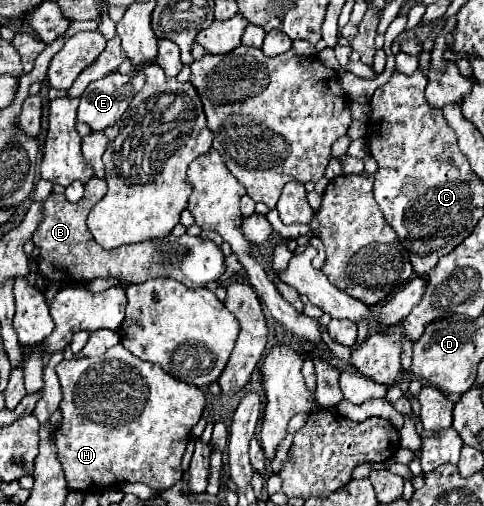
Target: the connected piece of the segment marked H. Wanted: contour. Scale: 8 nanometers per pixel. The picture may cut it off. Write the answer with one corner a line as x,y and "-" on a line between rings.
117,344
99,358
61,360
57,376
63,390
63,424
55,432
59,460
65,470
67,488
107,488
123,482
143,482
153,490
171,488
181,480
181,456
189,442
189,430
199,422
205,408
205,394
193,384
171,378
159,366
133,356

